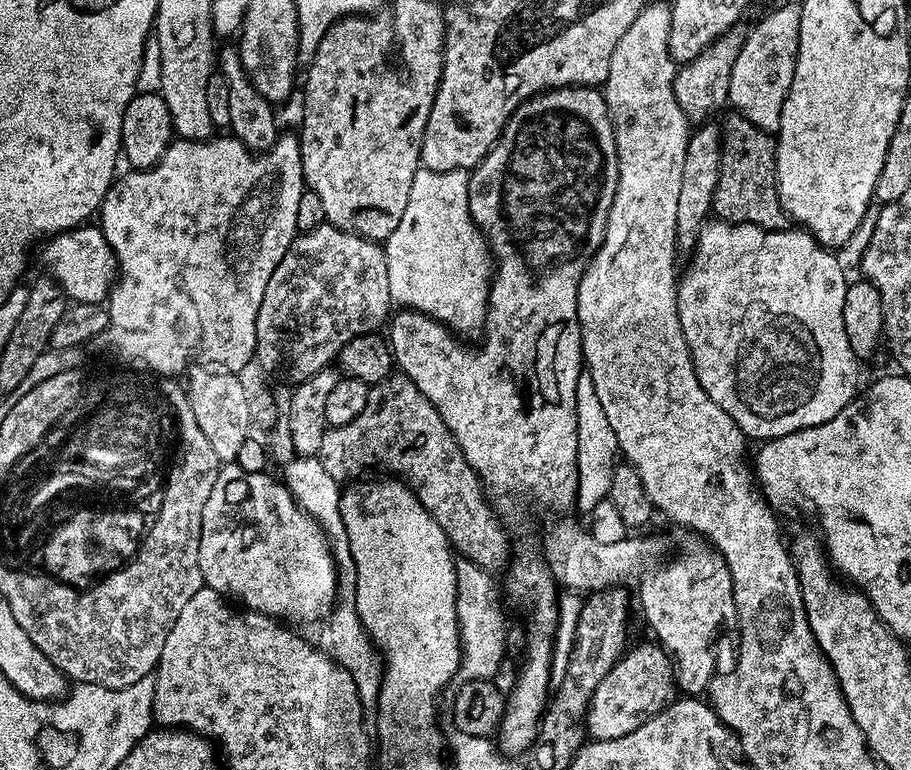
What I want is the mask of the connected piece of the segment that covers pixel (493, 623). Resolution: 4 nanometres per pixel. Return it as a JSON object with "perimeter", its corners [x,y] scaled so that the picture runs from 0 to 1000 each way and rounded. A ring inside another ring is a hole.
{"perimeter":[[[508,725],[501,729],[501,796],[505,809],[505,839],[507,851],[505,855],[504,877],[525,878],[524,881],[543,879],[549,861],[553,857],[553,790],[549,786],[551,781],[550,768],[537,744],[531,743],[523,732]]]}

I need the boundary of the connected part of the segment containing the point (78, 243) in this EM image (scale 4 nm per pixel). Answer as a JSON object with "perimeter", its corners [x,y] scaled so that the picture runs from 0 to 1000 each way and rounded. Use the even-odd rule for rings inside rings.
{"perimeter":[[[110,295],[78,296],[76,301],[56,308],[48,319],[48,343],[54,348],[49,349],[68,371],[76,391],[85,395],[114,395],[117,391],[123,370],[130,362],[130,349],[125,325],[121,325],[121,314],[116,314]]]}

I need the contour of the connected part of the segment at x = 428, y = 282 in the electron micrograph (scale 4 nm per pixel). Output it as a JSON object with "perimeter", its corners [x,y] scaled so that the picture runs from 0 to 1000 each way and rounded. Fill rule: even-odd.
{"perimeter":[[[462,217],[461,222],[454,226],[454,236],[448,253],[446,273],[441,277],[441,288],[437,288],[432,304],[428,304],[428,309],[420,313],[419,317],[424,335],[424,356],[428,356],[428,387],[431,396],[443,403],[462,405],[464,410],[470,410],[474,416],[482,416],[490,422],[493,431],[505,439],[514,439],[509,436],[518,436],[521,431],[523,435],[530,432],[531,417],[536,414],[536,379],[540,374],[542,357],[542,334],[536,321],[535,312],[531,310],[527,297],[519,288],[514,271],[514,231],[515,225],[508,218],[493,223],[473,223],[470,218]]]}

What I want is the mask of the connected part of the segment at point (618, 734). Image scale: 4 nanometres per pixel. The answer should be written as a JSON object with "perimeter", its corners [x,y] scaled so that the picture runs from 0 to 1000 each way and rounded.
{"perimeter":[[[719,834],[703,836],[686,845],[670,875],[656,886],[656,896],[645,913],[643,951],[651,962],[683,958],[692,948],[700,948],[718,927],[732,919],[743,903],[742,875],[738,871],[738,855]]]}

